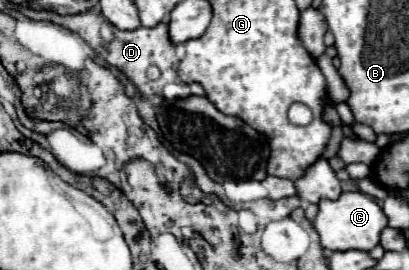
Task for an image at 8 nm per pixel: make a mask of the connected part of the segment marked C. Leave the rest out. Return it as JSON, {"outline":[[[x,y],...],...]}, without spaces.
{"outline":[[[343,192],[337,200],[321,200],[319,212],[313,220],[313,228],[321,238],[321,246],[327,252],[345,250],[373,250],[379,244],[379,234],[387,226],[387,218],[381,206],[363,192]]]}

